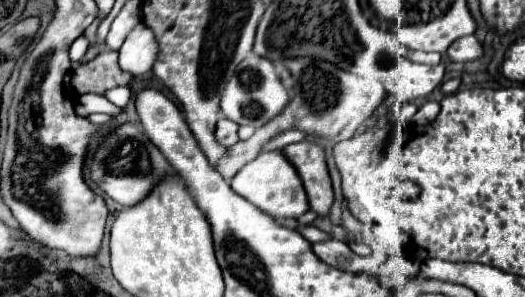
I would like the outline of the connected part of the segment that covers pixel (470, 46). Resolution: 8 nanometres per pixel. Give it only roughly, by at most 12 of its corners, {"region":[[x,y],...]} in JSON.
{"region":[[474,35],[460,37],[447,50],[452,61],[472,61],[482,55]]}

